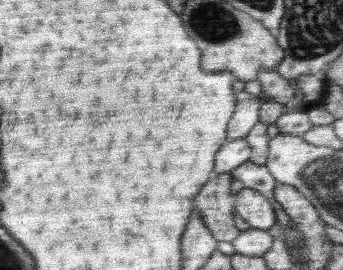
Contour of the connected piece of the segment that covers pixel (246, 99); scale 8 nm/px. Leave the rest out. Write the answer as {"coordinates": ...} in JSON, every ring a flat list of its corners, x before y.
{"coordinates":[[250,93,235,95,235,107,227,127,227,142,244,139,248,135,259,122,261,105,259,98]]}

